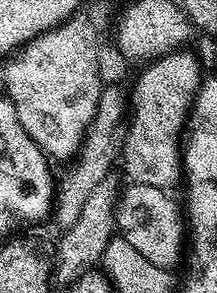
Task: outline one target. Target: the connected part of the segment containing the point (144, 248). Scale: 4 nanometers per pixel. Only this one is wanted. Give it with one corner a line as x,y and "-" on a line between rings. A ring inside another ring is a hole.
128,183
120,194
115,225
120,237
155,266
173,270
182,263
187,244
187,223
182,205
178,205
166,189

